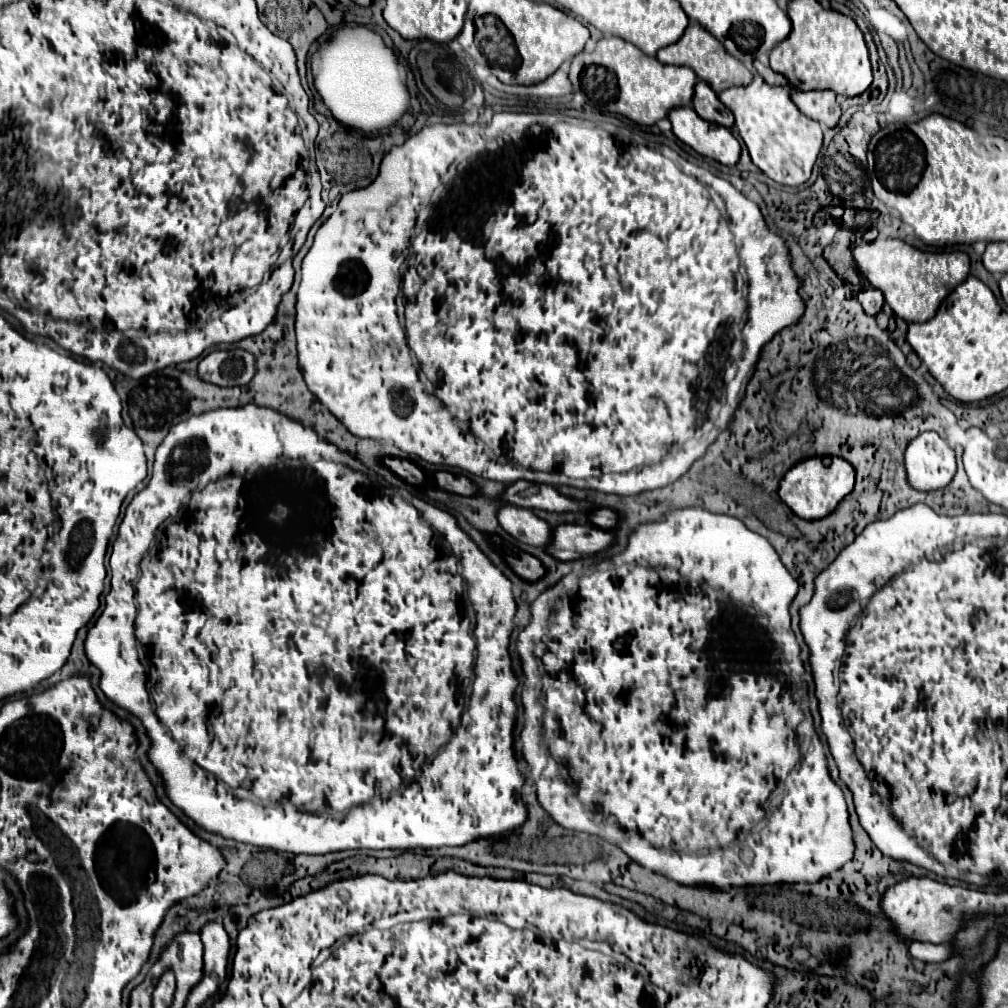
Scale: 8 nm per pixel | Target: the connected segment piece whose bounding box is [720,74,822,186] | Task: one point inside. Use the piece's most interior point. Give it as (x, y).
(783, 143)

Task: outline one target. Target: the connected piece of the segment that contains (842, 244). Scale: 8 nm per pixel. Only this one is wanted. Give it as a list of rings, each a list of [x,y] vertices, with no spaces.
[[[840,230],[836,234],[836,240],[824,250],[824,258],[828,260],[828,264],[834,268],[834,272],[844,278],[848,274],[848,270],[858,270],[856,268],[856,262],[852,258],[852,248],[848,246],[850,244],[850,234],[846,234],[850,230]]]

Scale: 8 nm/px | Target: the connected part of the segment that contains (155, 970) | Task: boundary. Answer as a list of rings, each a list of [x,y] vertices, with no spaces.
[[[196,932],[176,934],[148,974],[160,976],[166,968],[176,972],[176,990],[180,990],[180,998],[188,998],[192,986],[202,978],[202,942]]]

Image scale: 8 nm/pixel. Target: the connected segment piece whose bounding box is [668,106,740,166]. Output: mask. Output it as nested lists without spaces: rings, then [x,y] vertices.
[[[692,106],[674,108],[668,114],[674,134],[694,148],[698,154],[708,156],[720,164],[734,166],[740,158],[740,142],[724,126],[704,122]]]

